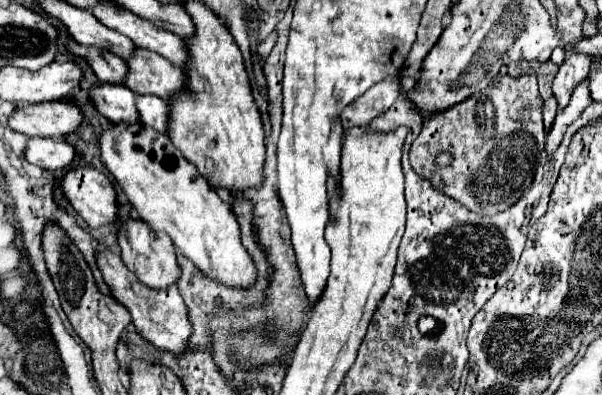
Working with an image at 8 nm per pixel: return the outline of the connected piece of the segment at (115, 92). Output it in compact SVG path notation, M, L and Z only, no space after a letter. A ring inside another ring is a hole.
M101 83L89 89L89 101L95 109L113 123L139 123L139 115L135 109L135 93L125 85Z

